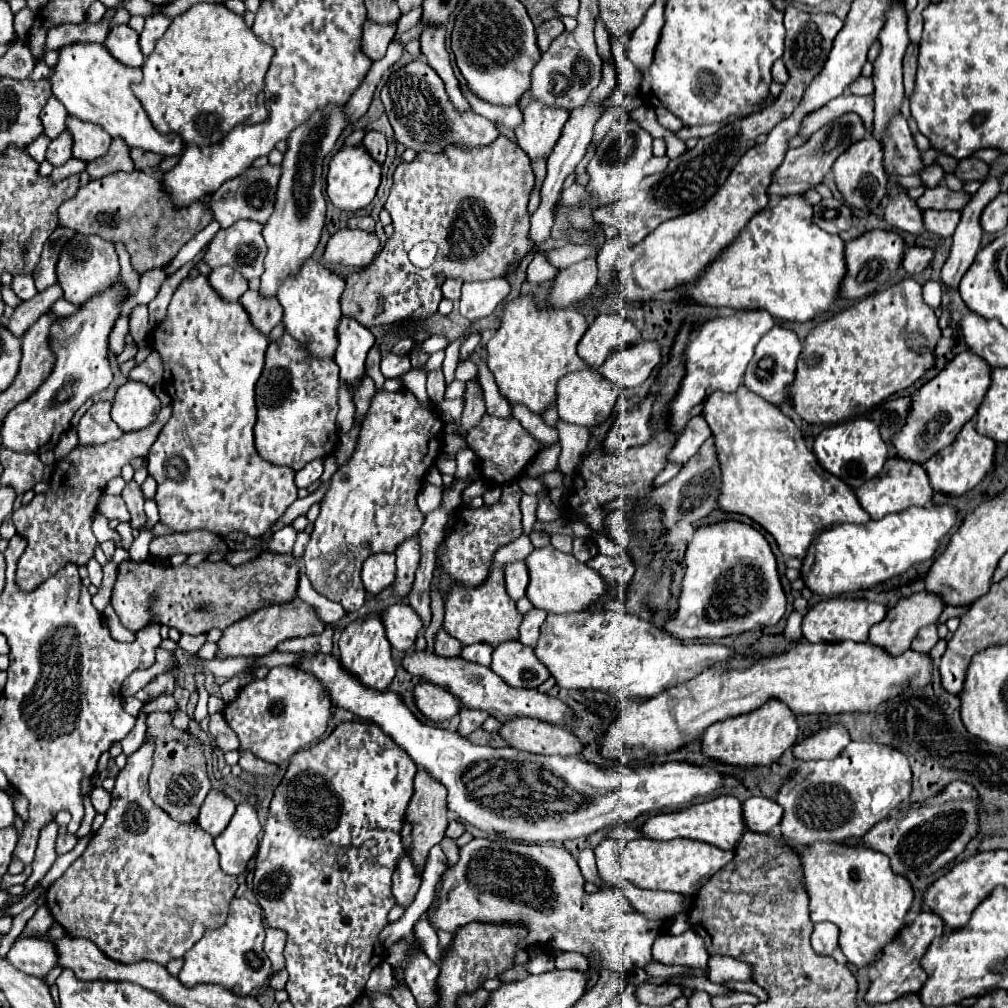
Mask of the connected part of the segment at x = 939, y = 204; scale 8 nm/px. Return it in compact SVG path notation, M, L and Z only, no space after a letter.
M940 183L934 189L926 189L924 195L916 201L920 211L928 211L928 209L956 209L960 211L966 203L970 201L970 195L966 195L964 191L950 191L946 187L946 183Z

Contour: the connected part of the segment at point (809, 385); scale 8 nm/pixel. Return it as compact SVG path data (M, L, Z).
M912 277L902 279L900 283L858 301L850 309L832 315L808 333L798 357L794 389L790 389L792 405L806 423L818 425L834 425L864 415L890 395L912 387L928 369L934 367L934 349L940 337L942 331L938 327L938 317L922 299L922 285Z

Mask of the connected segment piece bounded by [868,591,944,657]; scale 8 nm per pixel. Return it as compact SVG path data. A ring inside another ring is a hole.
M926 591L912 593L912 595L904 597L902 601L898 601L898 605L888 611L886 619L880 621L878 625L874 625L874 627L870 629L868 643L870 643L870 645L876 645L876 647L880 647L880 649L884 649L886 653L890 653L890 655L894 655L894 657L896 657L896 655L902 655L906 649L910 649L910 643L912 643L912 639L916 637L918 629L920 629L920 627L926 627L926 625L930 625L930 623L934 623L934 621L940 617L942 609L944 609L944 605L942 605L940 597L928 595Z

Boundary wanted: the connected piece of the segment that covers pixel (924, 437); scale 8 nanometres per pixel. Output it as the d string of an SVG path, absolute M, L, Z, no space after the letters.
M966 351L956 355L934 379L924 383L912 397L904 427L894 433L892 447L898 459L924 465L940 449L948 447L960 429L976 415L986 389L990 387L990 367L976 353Z

